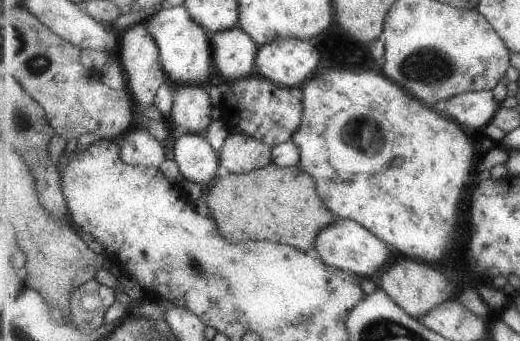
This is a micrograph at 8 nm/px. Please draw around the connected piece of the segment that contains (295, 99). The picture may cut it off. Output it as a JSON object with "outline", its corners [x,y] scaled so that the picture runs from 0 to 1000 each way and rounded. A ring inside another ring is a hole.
{"outline":[[[488,217],[427,255],[423,311],[440,393],[465,390],[529,431],[556,413],[579,375],[587,331],[581,279],[560,255],[544,255],[504,220]]]}

